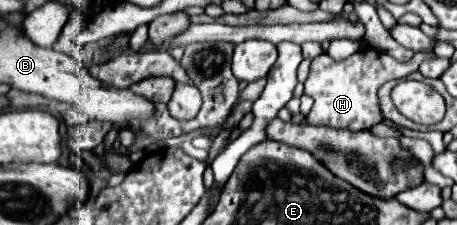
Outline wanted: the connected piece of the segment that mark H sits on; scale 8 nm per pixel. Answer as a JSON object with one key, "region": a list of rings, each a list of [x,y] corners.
{"region":[[[361,48],[345,60],[333,60],[329,54],[313,58],[309,78],[305,82],[305,94],[315,100],[311,112],[307,114],[307,124],[347,128],[347,130],[369,130],[383,122],[381,108],[377,106],[377,90],[389,80],[405,78],[411,70],[417,70],[421,60],[433,58],[433,54],[415,54],[407,64],[397,62],[387,52],[375,48]]]}

